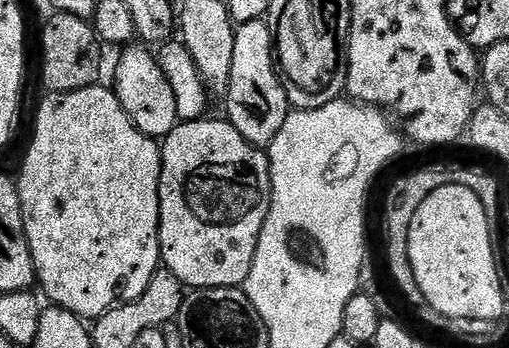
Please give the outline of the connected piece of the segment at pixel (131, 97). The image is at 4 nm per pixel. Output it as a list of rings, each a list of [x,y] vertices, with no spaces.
[[[129,46],[123,52],[125,55],[121,57],[120,64],[116,67],[114,90],[122,109],[126,109],[126,113],[132,118],[132,124],[143,135],[160,141],[176,128],[178,122],[174,89],[170,89],[170,81],[166,81],[166,73],[162,73],[155,54],[147,46],[136,46]]]

